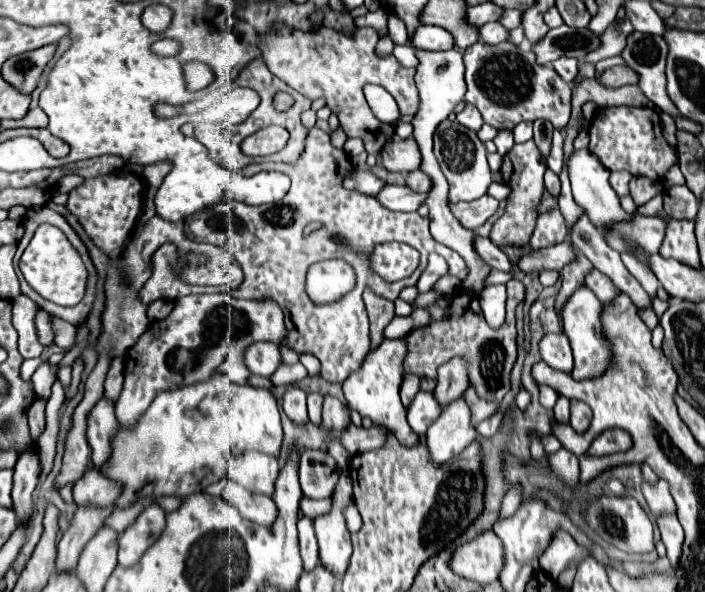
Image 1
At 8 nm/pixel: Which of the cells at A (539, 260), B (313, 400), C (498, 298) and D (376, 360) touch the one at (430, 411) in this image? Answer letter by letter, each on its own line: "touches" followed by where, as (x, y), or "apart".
A: apart
B: apart
C: apart
D: touches (408, 424)

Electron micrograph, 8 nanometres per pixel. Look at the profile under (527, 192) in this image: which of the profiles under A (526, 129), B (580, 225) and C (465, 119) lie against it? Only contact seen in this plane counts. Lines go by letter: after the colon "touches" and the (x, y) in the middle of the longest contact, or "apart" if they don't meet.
A: touches (523, 142)
B: apart
C: apart

